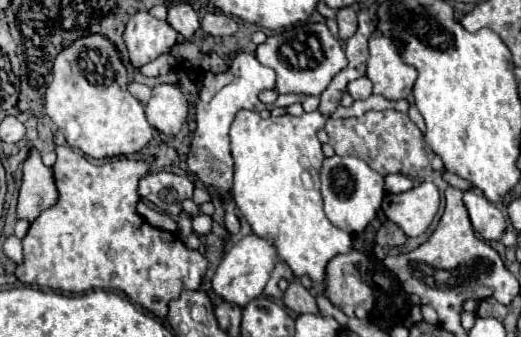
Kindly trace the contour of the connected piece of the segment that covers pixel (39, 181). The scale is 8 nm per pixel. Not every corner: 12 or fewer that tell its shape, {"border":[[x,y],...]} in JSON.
{"border":[[36,149],[24,161],[18,219],[56,205],[53,171]]}

